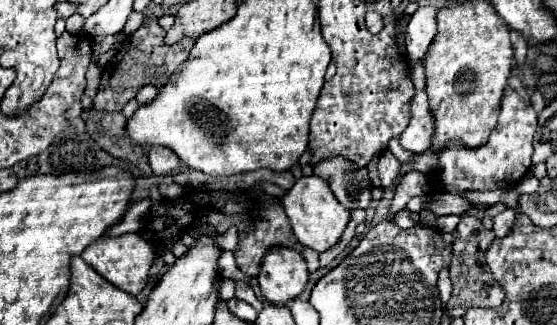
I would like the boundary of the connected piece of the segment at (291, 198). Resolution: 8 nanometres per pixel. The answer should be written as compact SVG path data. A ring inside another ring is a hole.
M319 176L299 178L295 182L295 186L281 200L283 200L283 208L287 212L287 218L293 226L297 240L315 252L325 252L331 246L335 246L341 240L341 236L351 220L351 212L337 202L329 184L325 180L321 180Z

